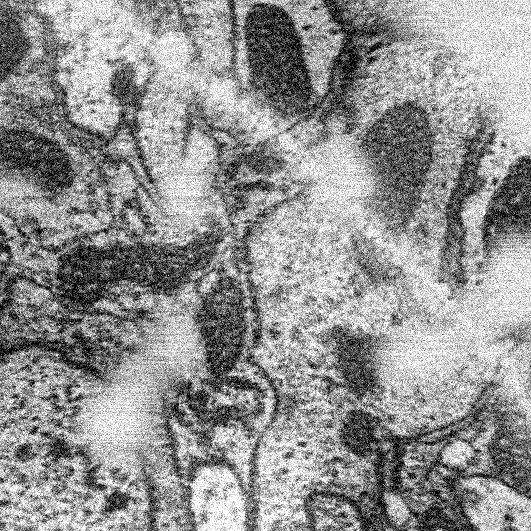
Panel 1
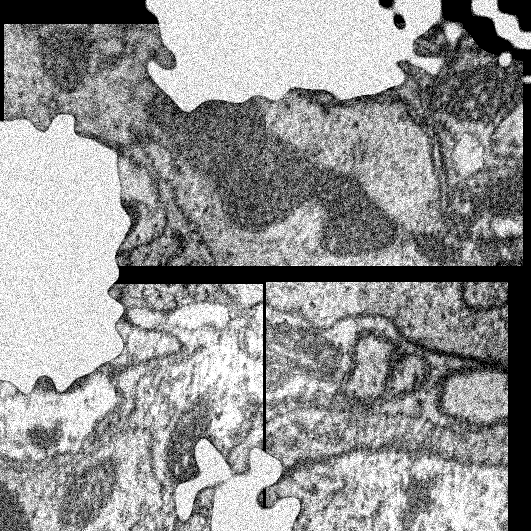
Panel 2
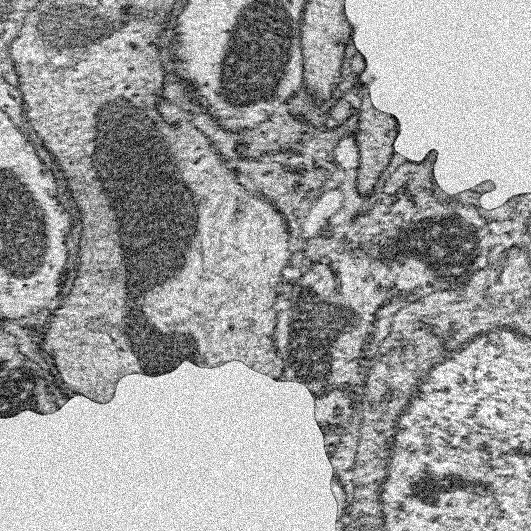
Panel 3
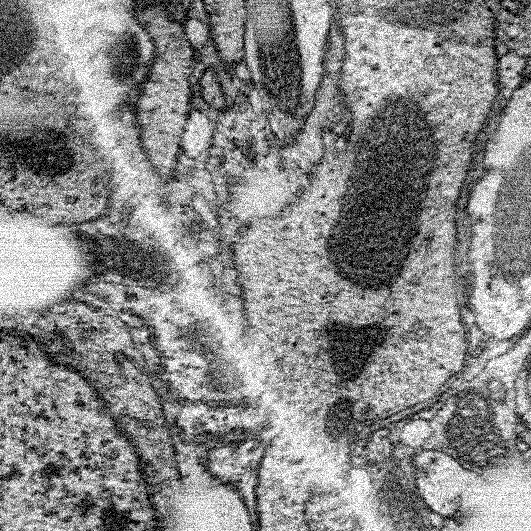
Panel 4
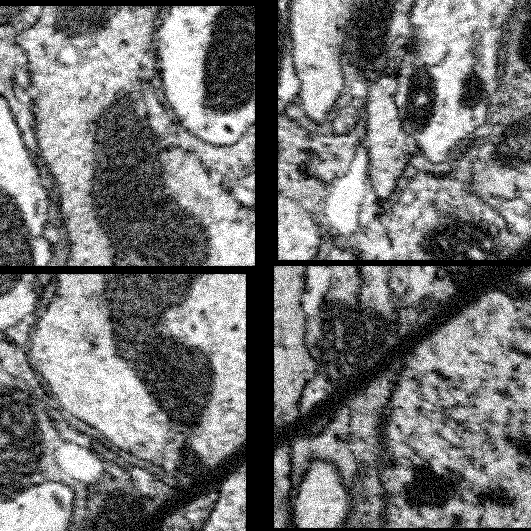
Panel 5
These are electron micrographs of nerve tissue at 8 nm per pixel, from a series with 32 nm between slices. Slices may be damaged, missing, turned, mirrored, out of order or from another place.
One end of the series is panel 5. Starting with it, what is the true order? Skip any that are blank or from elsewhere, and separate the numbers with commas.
5, 2, 3, 4, 1

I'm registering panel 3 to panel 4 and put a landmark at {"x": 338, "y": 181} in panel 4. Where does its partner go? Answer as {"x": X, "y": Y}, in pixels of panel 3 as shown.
{"x": 184, "y": 145}

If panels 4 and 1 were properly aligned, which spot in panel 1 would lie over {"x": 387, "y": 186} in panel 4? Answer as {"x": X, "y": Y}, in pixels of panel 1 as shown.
{"x": 390, "y": 165}

